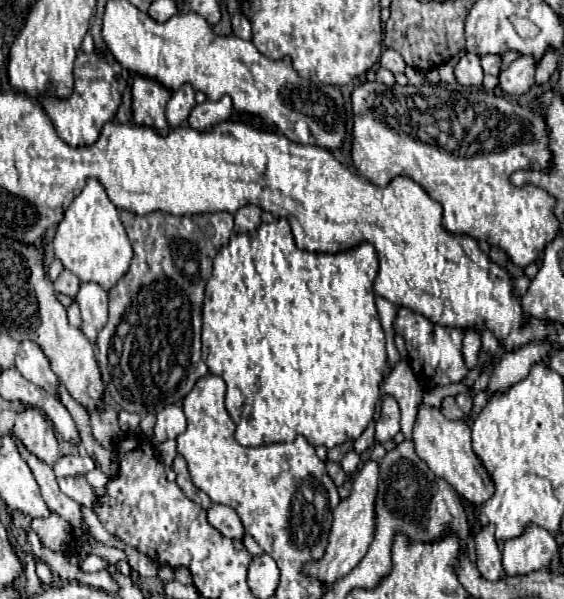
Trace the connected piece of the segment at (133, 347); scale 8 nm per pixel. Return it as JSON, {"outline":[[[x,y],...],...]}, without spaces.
{"outline":[[[120,212],[120,218],[134,248],[134,258],[130,262],[130,270],[126,272],[126,276],[122,276],[122,280],[108,292],[110,318],[98,334],[96,358],[110,398],[122,410],[146,416],[150,412],[158,414],[158,410],[182,402],[184,396],[194,388],[194,384],[208,374],[208,366],[202,362],[200,354],[204,286],[210,276],[214,254],[230,238],[234,218],[228,212],[198,214],[196,242],[194,242],[194,218],[190,216],[172,216],[164,212],[138,216],[132,212]]]}

